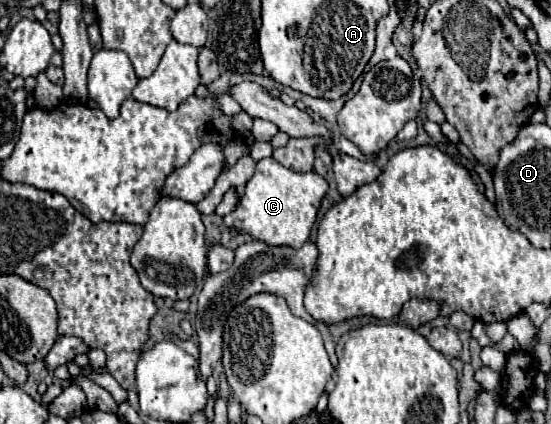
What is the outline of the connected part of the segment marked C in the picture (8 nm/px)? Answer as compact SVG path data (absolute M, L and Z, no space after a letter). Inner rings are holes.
M273 157L261 159L255 175L245 187L243 199L229 215L223 217L223 225L249 233L253 239L265 241L267 245L287 245L299 249L299 245L303 245L311 235L327 189L329 183L315 171L299 173L283 167Z

